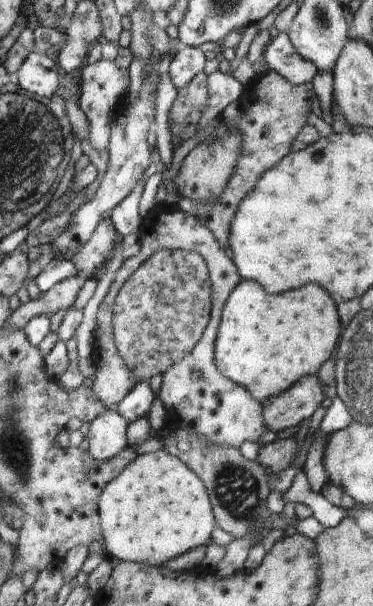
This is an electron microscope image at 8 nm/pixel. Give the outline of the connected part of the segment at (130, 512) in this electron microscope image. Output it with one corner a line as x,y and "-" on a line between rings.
167,450
137,455
99,497
105,554
125,562
162,566
172,557
210,543
214,511
208,491
195,471

